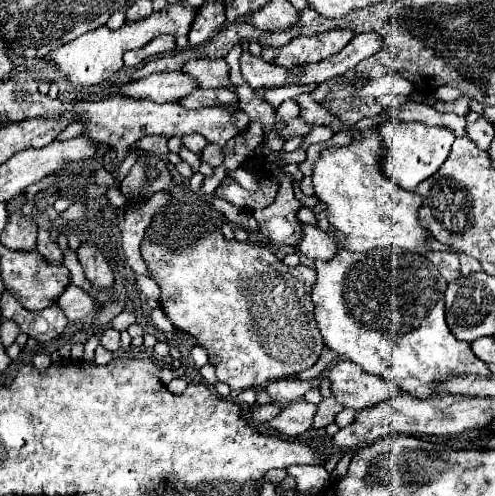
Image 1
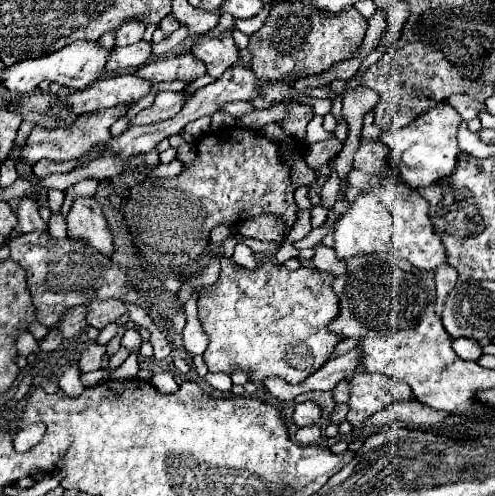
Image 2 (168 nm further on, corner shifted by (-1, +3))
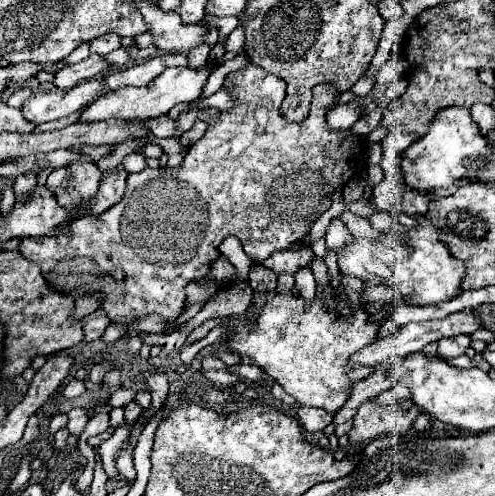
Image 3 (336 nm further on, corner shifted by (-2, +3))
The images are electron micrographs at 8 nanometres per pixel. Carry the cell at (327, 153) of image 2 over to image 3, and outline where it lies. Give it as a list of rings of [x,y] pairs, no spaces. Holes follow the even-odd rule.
[[[371,91],[365,97],[359,97],[354,102],[348,102],[348,104],[340,104],[336,106],[334,110],[330,110],[326,114],[326,122],[330,128],[336,128],[336,130],[346,130],[346,128],[352,128],[354,122],[362,116],[362,110],[367,105],[367,102],[375,101],[377,95],[375,91]]]

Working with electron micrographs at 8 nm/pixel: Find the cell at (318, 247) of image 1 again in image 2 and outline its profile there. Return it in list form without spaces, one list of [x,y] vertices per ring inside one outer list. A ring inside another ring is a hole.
[[[317,244],[317,246],[313,246],[313,252],[315,252],[315,256],[311,258],[311,264],[317,270],[331,272],[331,274],[343,274],[345,272],[345,262],[337,260],[333,248],[329,248],[325,244]]]

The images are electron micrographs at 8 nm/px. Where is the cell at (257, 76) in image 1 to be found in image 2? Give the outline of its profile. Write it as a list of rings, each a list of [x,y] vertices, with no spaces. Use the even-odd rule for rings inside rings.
[[[223,32],[219,38],[213,38],[213,40],[207,40],[207,38],[201,40],[201,36],[199,36],[197,42],[193,44],[191,52],[199,60],[205,62],[205,66],[213,78],[221,76],[221,72],[225,72],[225,68],[231,68],[233,64],[245,66],[239,56],[239,48],[229,32]]]

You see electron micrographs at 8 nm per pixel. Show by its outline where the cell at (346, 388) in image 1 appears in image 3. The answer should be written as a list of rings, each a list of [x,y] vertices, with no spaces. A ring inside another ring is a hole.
[[[404,400],[402,404],[376,406],[374,402],[360,404],[360,410],[354,416],[354,426],[348,434],[350,444],[364,444],[366,440],[374,440],[382,434],[388,436],[404,436],[420,410],[412,400]]]

